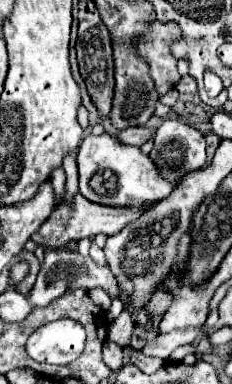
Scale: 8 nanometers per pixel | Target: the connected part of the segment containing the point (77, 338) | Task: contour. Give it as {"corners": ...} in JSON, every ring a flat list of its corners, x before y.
{"corners":[[57,319,35,329,27,341,27,353,35,361,69,365,83,353,85,327,73,319]]}

